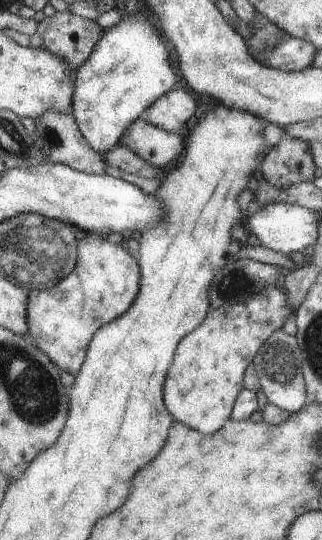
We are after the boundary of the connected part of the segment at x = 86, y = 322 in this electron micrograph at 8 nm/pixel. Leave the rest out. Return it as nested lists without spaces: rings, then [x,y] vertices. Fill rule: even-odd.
[[[87,232],[77,245],[77,262],[72,272],[51,288],[28,291],[28,335],[62,371],[79,372],[96,330],[120,317],[135,300],[140,288],[139,269],[137,262],[123,248],[119,248],[119,244],[108,242],[104,235]]]

